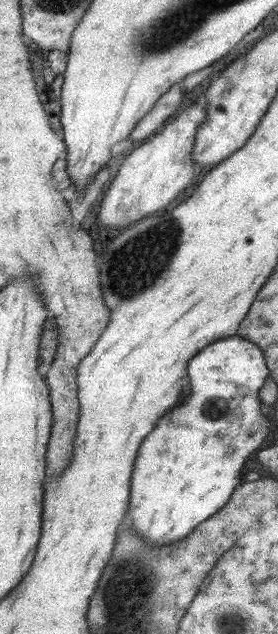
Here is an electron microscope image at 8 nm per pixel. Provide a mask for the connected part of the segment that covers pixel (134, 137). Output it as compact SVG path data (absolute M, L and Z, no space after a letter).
M180 84L174 85L169 92L161 97L157 106L141 120L141 123L138 123L134 131L130 132L128 140L134 142L150 139L177 113L184 93L186 92L183 91Z

